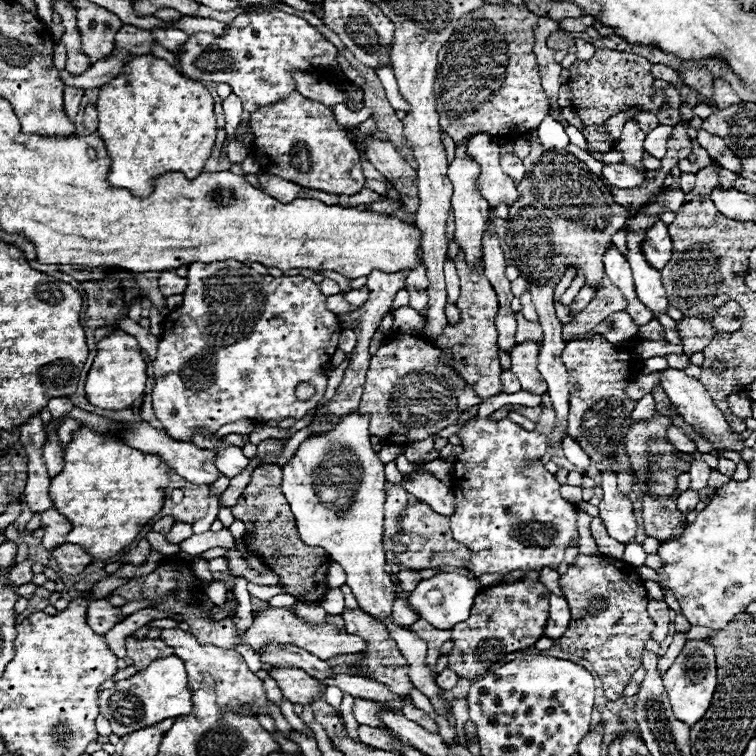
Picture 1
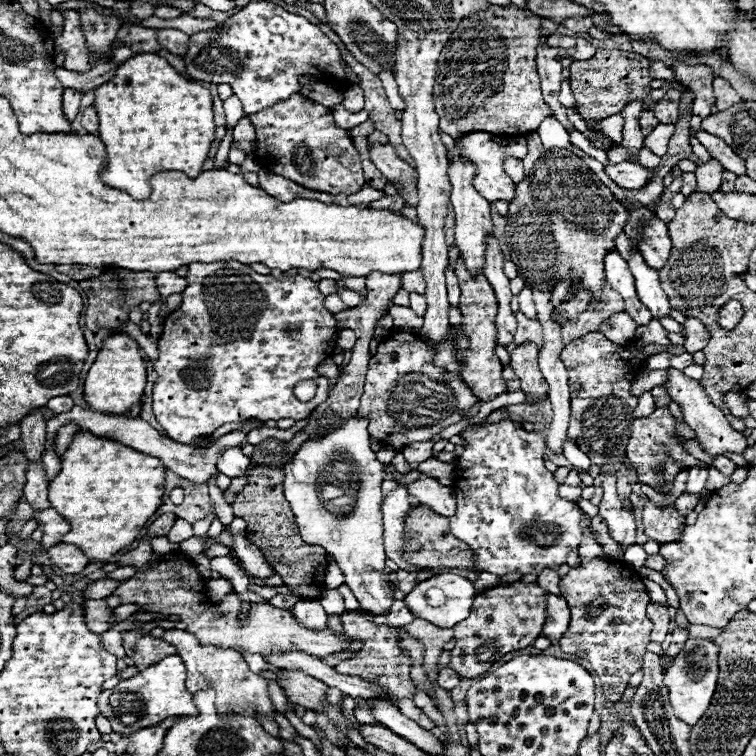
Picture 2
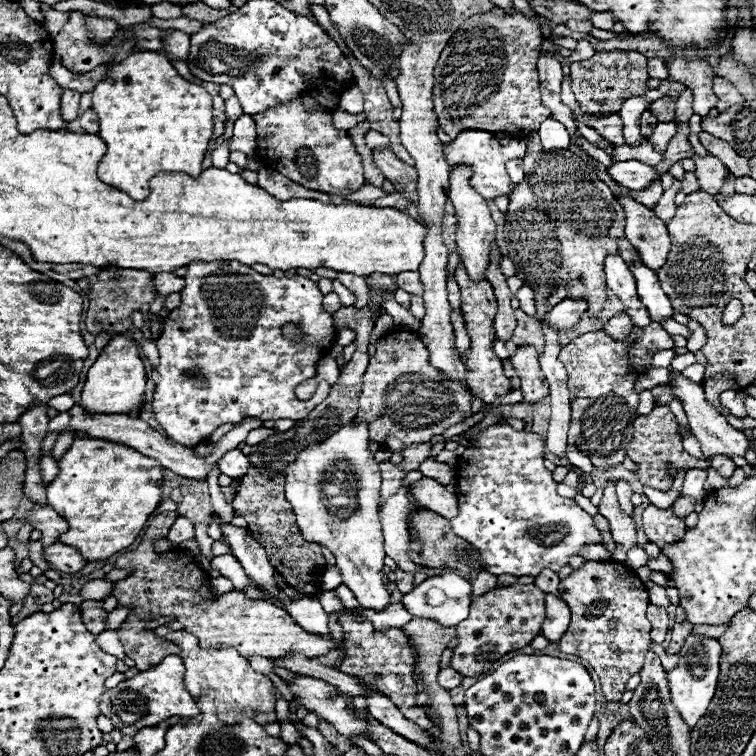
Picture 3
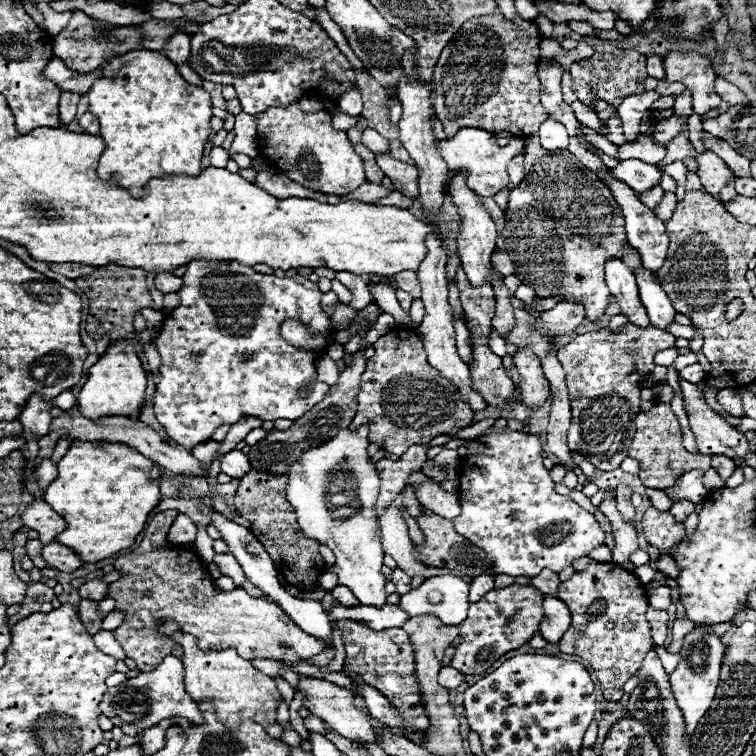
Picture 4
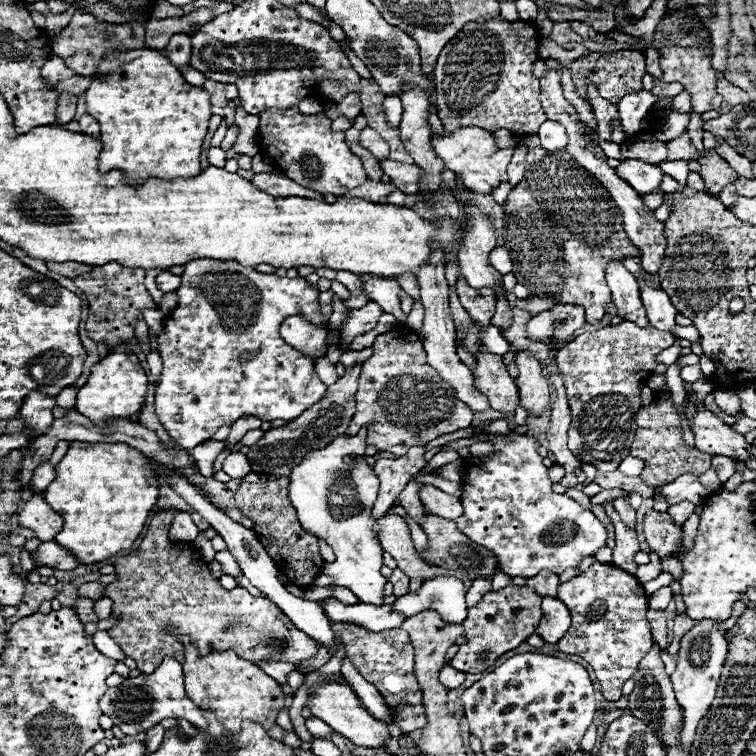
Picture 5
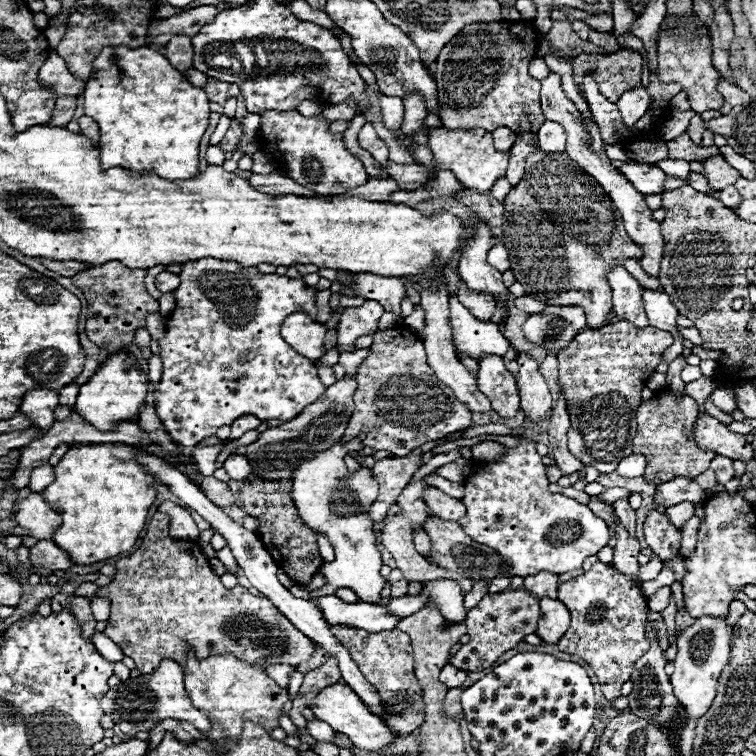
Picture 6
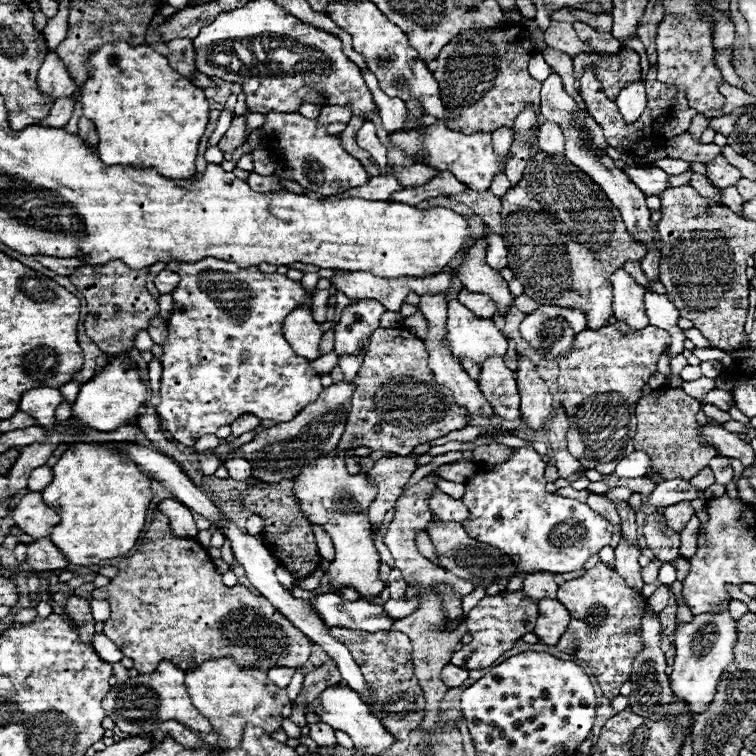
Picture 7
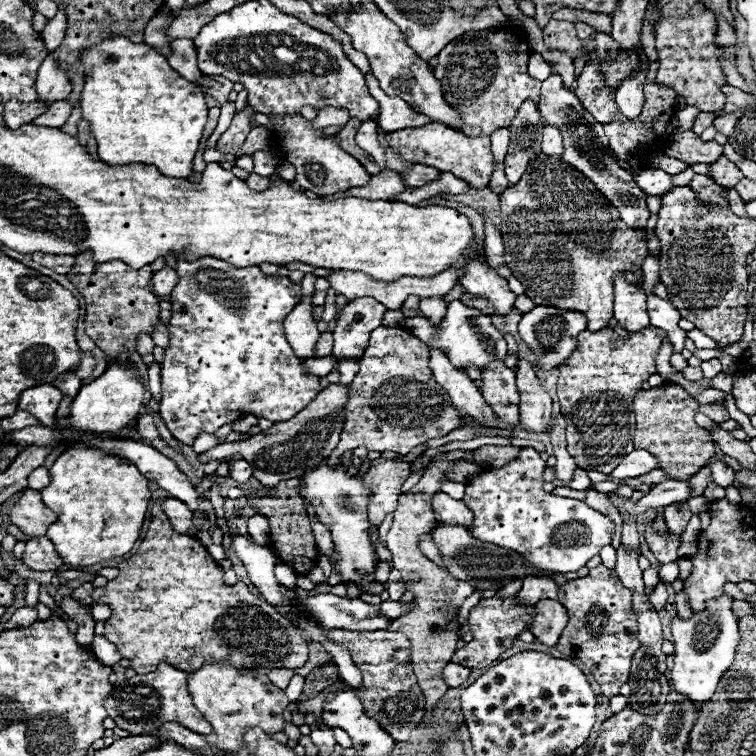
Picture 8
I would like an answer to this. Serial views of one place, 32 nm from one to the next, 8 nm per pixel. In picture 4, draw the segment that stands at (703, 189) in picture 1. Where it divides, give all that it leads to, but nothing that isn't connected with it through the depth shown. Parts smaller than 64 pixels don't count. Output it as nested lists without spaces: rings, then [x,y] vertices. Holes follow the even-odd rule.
[[[704,152],[696,156],[698,162],[698,176],[702,180],[702,186],[708,194],[718,194],[734,176],[734,172],[724,164],[724,160],[720,160],[714,152]]]

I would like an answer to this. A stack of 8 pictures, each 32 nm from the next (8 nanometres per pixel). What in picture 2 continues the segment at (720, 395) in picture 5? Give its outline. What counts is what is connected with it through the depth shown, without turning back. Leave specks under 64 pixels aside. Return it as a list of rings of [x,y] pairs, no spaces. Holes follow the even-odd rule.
[[[728,392],[728,410],[738,418],[746,418],[748,416],[746,396],[740,392]]]

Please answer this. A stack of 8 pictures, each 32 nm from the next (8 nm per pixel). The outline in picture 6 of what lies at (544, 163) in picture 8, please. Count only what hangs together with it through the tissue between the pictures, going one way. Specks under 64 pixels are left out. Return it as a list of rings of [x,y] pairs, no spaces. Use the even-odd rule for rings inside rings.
[[[536,150],[536,152],[532,152],[532,154],[528,156],[528,160],[526,160],[524,180],[520,180],[520,182],[508,192],[508,196],[504,198],[502,204],[504,204],[502,242],[504,242],[504,246],[508,248],[510,258],[512,258],[512,260],[510,260],[510,268],[512,268],[514,276],[516,276],[516,280],[518,280],[520,284],[524,284],[524,288],[528,290],[526,294],[532,296],[532,298],[536,298],[536,300],[540,300],[540,302],[544,302],[544,304],[554,304],[554,306],[580,306],[580,308],[584,308],[584,312],[586,312],[588,326],[600,328],[600,326],[604,324],[604,320],[608,318],[610,310],[612,310],[612,288],[610,288],[610,284],[608,284],[608,280],[606,280],[608,272],[610,272],[616,264],[622,264],[622,262],[628,260],[628,258],[642,258],[642,256],[644,256],[644,250],[640,250],[640,246],[634,244],[634,242],[626,236],[626,230],[624,230],[624,224],[622,224],[622,216],[620,216],[620,212],[616,210],[616,206],[612,204],[612,200],[608,198],[608,194],[600,188],[600,184],[598,184],[592,176],[588,176],[580,166],[576,166],[576,164],[566,156],[566,152],[542,152],[542,150]]]

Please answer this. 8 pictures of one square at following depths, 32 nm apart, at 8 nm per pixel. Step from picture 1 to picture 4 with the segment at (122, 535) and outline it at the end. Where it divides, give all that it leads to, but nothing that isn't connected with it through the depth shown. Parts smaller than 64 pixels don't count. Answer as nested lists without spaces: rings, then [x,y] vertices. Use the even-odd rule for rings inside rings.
[[[72,440],[70,450],[56,464],[56,480],[44,490],[44,500],[66,520],[66,530],[56,536],[56,542],[68,544],[68,548],[72,548],[86,564],[100,562],[124,548],[130,548],[136,536],[144,530],[148,514],[160,500],[160,466],[156,462],[142,454],[130,454],[130,448],[124,444],[98,444],[98,448],[104,454],[94,454],[94,442]]]

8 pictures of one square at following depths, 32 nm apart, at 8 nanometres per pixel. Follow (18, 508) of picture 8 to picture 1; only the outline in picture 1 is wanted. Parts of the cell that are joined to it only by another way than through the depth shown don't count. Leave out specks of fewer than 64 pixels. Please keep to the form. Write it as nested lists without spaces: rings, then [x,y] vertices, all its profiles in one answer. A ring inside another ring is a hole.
[[[56,508],[40,512],[40,522],[42,522],[44,530],[46,530],[46,534],[42,538],[42,546],[46,550],[52,550],[52,548],[66,542],[66,534],[70,532],[72,524]]]

